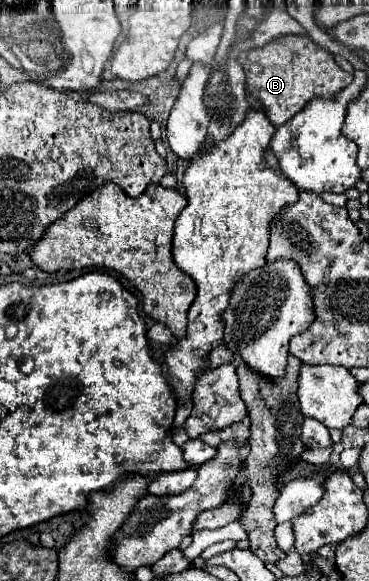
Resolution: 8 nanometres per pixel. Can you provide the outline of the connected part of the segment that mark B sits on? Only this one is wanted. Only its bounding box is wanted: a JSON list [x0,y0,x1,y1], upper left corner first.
[238,36,352,126]

